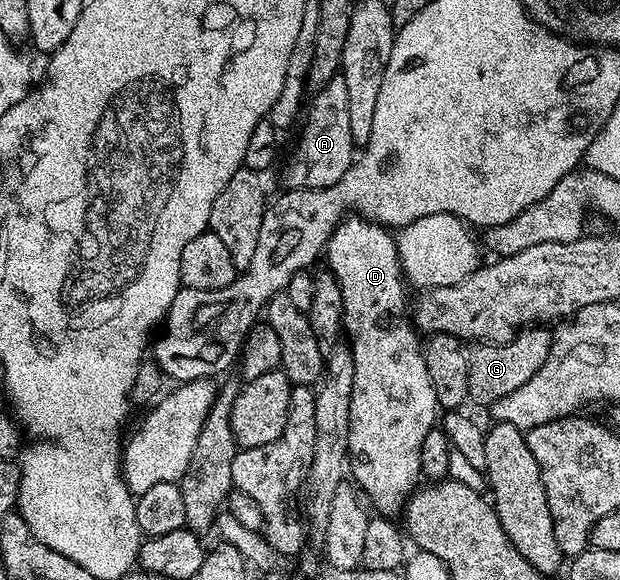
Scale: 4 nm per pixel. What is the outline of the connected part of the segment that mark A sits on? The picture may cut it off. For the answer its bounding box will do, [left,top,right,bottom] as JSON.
[283,77,354,189]

